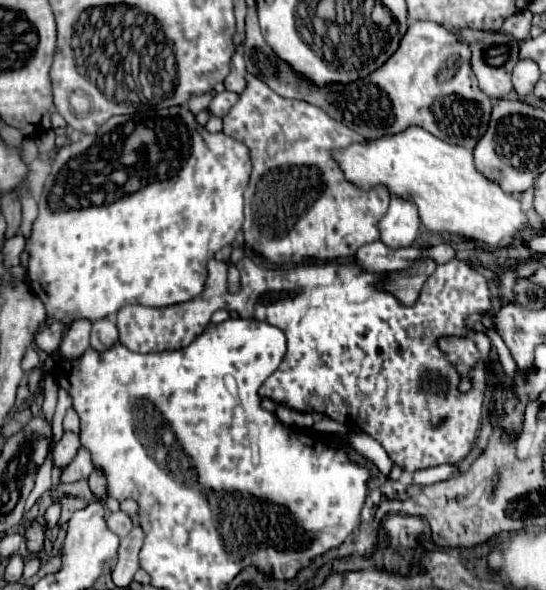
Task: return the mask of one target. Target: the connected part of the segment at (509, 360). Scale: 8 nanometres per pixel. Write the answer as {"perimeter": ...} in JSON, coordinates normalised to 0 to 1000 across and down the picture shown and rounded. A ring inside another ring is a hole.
{"perimeter":[[[872,549],[872,556],[879,556],[883,563],[890,563],[894,569],[897,569],[897,576],[901,576],[901,586],[908,586],[908,593],[912,593],[912,603],[916,603],[916,614],[919,614],[919,620],[923,620],[923,631],[934,637],[934,641],[941,641],[945,637],[945,614],[941,614],[941,607],[934,603],[934,593],[927,590],[927,583],[919,580],[919,573],[901,559],[890,559],[883,549]]]}

